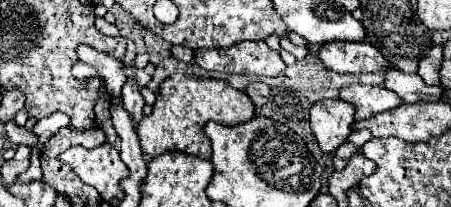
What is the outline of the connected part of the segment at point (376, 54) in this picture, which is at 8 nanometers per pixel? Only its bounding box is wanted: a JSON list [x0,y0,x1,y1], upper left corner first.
[318,40,388,74]

